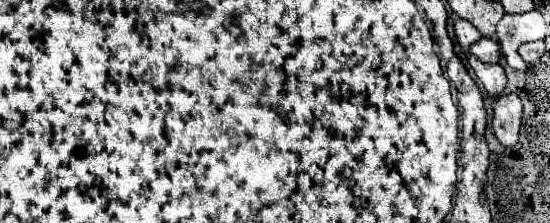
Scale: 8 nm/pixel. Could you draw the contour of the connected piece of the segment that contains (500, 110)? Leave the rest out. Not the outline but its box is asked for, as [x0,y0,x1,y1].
[492,95,522,147]

